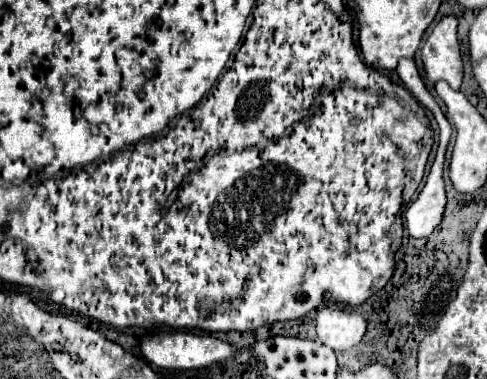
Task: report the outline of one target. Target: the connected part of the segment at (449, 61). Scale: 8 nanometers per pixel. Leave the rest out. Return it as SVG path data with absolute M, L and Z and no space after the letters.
M445 16L437 22L421 48L421 60L427 80L445 80L453 90L461 86L463 62L459 54L455 16Z

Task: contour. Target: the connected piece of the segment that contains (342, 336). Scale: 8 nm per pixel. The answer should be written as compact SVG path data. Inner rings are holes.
M331 308L319 310L315 322L317 322L317 338L333 350L349 350L357 346L367 328L367 322L361 314Z

